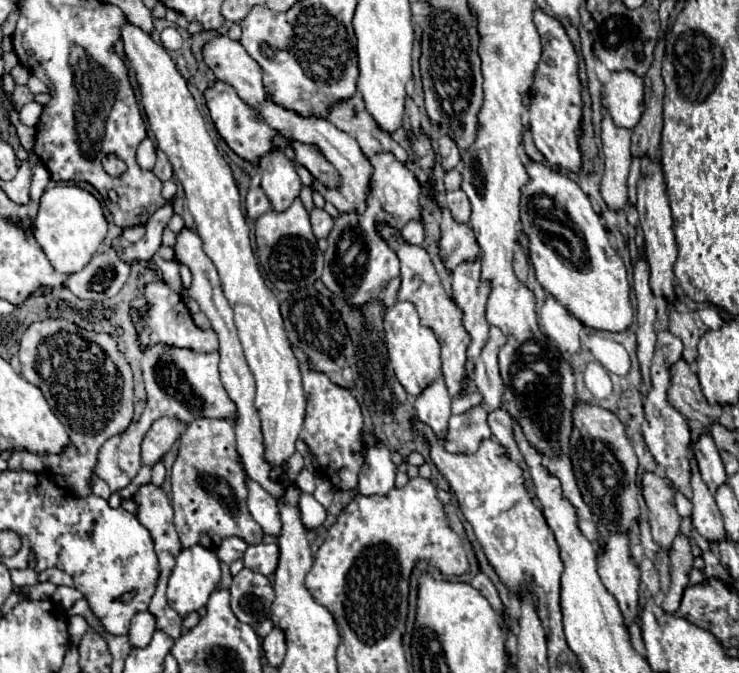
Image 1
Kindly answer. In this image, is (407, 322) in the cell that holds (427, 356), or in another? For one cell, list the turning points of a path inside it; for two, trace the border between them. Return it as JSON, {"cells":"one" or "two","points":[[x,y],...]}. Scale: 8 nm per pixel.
{"cells":"one","points":[[416,339]]}

